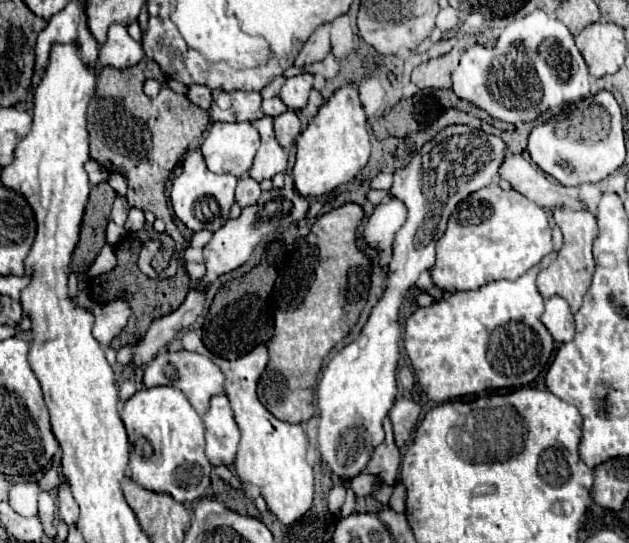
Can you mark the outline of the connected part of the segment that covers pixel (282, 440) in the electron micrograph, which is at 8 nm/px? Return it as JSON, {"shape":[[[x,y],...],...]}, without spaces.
{"shape":[[[260,345],[252,349],[252,353],[244,353],[244,357],[230,357],[230,359],[212,357],[212,359],[222,367],[226,375],[226,395],[230,399],[234,419],[242,433],[236,455],[236,473],[240,481],[252,483],[260,489],[264,501],[268,503],[268,509],[278,517],[278,521],[282,521],[284,525],[292,525],[312,505],[314,475],[310,463],[306,461],[308,439],[302,427],[276,419],[258,401],[256,385],[260,373],[268,365],[268,349],[266,345]]]}

